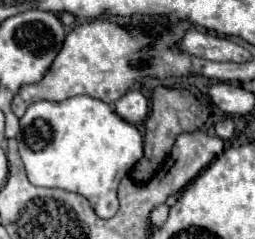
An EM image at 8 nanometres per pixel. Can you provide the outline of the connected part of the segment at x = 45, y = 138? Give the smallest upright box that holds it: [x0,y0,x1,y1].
[16,95,144,219]

